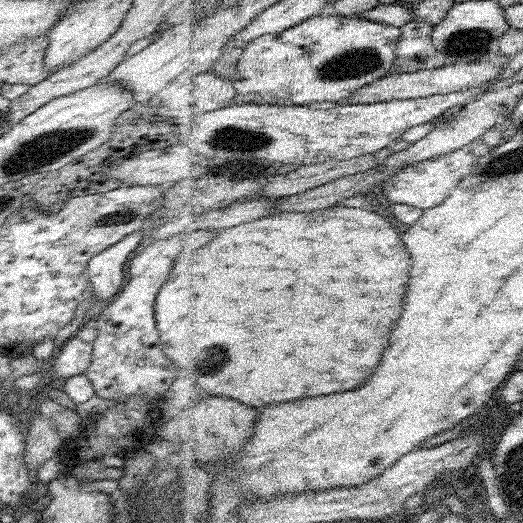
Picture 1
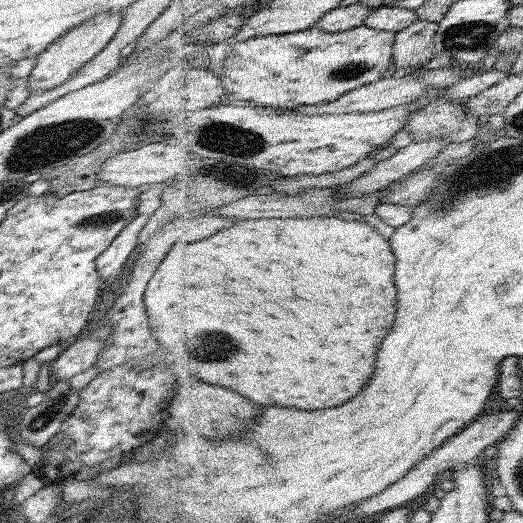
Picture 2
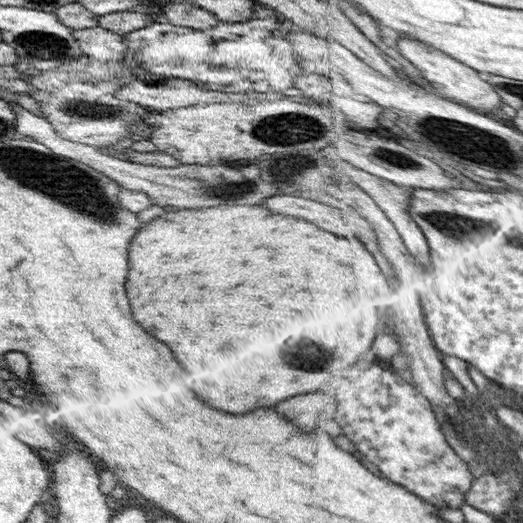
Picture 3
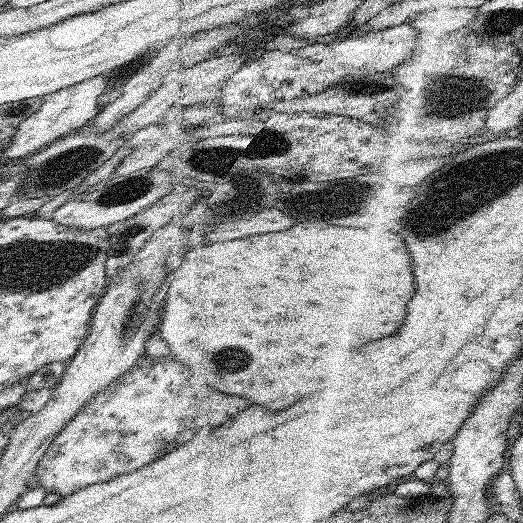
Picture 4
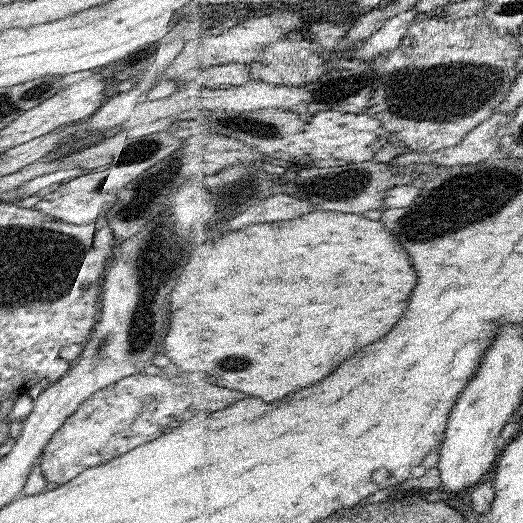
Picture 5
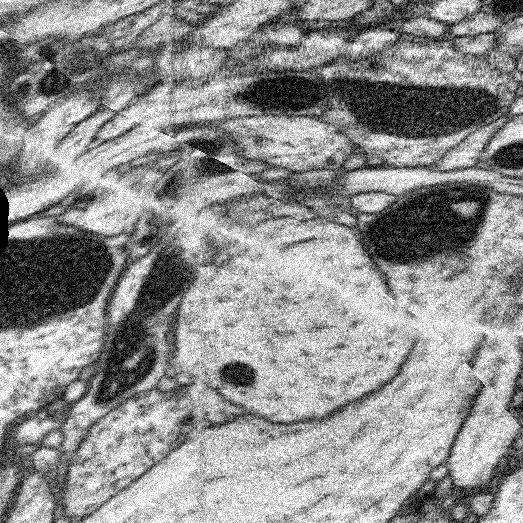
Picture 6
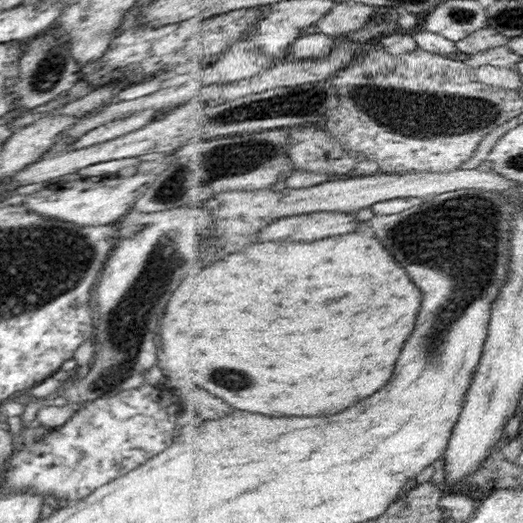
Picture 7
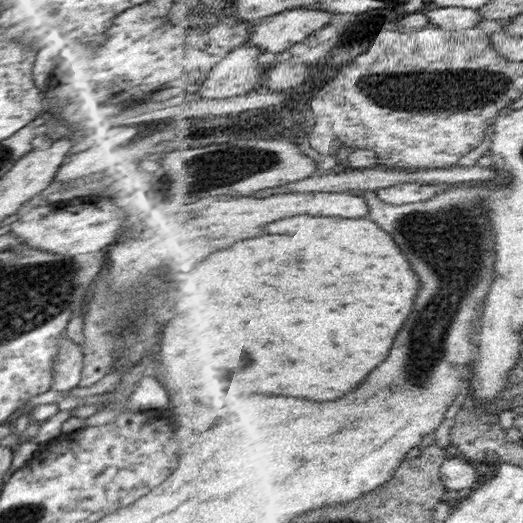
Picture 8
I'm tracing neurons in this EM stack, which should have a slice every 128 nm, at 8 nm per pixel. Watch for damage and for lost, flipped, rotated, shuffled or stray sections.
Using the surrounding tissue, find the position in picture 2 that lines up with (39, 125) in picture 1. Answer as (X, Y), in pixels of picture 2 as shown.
(36, 122)

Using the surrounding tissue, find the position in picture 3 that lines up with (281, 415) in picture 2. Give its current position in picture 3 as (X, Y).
(250, 417)

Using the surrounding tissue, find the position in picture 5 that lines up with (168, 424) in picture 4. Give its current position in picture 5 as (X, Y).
(163, 411)

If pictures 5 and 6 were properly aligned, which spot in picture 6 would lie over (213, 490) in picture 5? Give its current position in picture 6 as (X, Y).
(207, 514)

